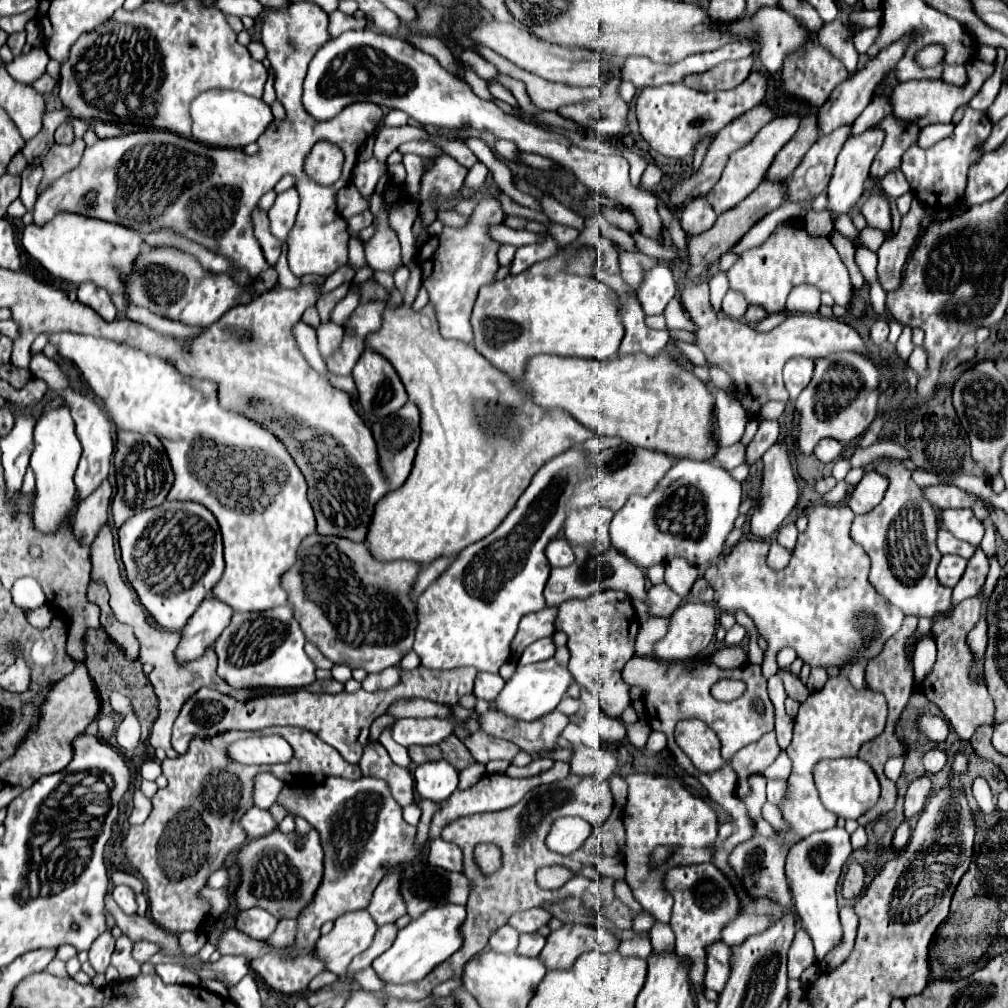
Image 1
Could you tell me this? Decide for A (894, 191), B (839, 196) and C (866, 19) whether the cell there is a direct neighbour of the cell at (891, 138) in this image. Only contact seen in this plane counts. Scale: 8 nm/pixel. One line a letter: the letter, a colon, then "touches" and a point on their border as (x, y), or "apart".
A: touches (887, 173)
B: touches (878, 151)
C: apart

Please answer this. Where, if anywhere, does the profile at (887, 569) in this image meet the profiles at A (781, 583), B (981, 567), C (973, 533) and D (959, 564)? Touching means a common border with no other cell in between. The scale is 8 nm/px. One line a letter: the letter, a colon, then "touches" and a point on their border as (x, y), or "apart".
A: touches (870, 569)
B: touches (950, 602)
C: touches (937, 519)
D: touches (938, 577)

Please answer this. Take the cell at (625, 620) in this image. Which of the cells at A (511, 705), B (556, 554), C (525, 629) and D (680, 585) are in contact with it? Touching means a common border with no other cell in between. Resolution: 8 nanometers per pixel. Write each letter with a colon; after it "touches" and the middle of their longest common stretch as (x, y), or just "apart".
A: touches (571, 672)
B: apart
C: touches (555, 619)
D: apart

